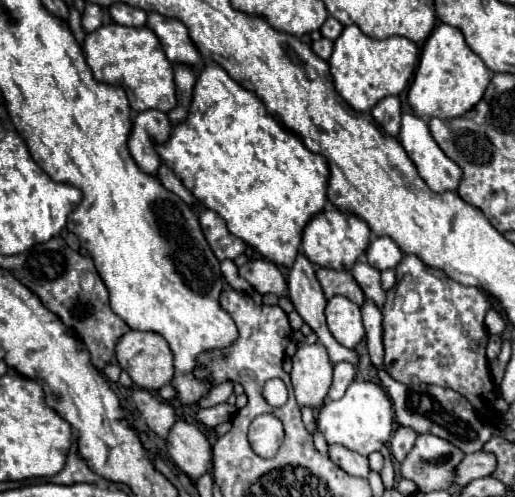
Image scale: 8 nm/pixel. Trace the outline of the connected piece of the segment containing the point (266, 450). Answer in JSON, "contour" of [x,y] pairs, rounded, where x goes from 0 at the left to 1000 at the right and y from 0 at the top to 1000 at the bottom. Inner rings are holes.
{"contour":[[[513,833],[489,845],[482,865],[482,889],[505,922],[528,922],[540,909],[550,883],[550,853],[536,837]]]}

